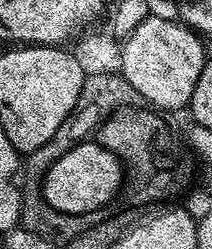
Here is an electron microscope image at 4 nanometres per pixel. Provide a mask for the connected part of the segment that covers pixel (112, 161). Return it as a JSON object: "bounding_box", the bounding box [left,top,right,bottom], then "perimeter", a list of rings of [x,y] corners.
{"bounding_box":[41,141,123,214],"perimeter":[[[96,141],[78,142],[47,170],[41,191],[51,208],[67,214],[91,213],[116,200],[123,186],[123,164]]]}

